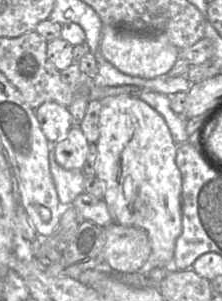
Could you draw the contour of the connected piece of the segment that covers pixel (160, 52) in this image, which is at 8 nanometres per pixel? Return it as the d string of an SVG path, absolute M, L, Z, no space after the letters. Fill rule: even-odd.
M103 25L99 49L102 56L122 73L145 79L166 75L179 57L179 49L165 33L147 35L111 25Z

